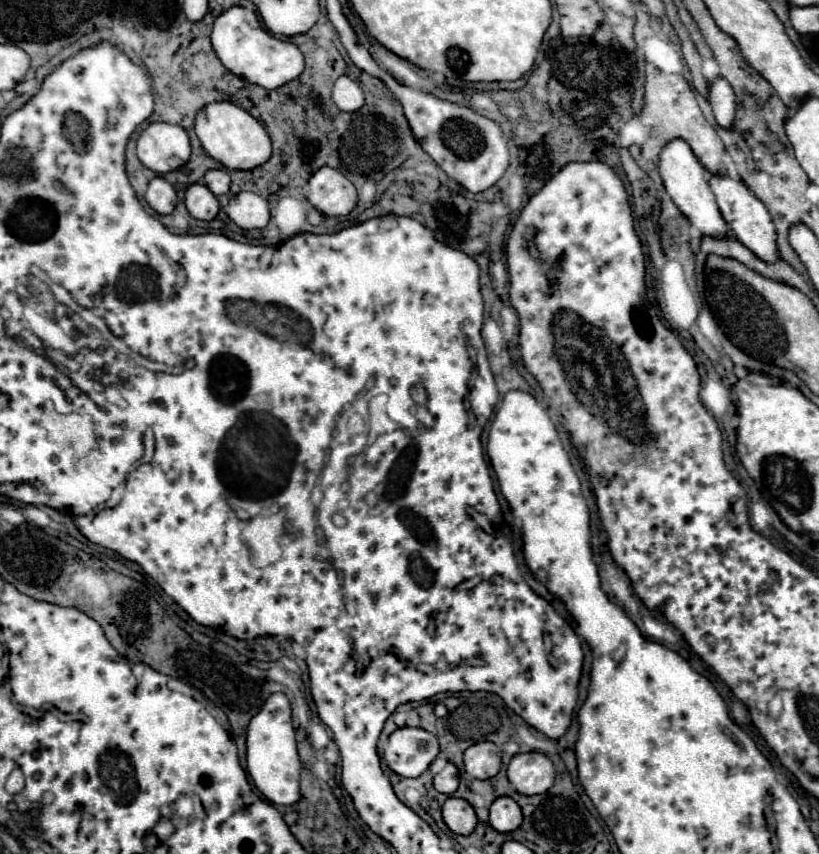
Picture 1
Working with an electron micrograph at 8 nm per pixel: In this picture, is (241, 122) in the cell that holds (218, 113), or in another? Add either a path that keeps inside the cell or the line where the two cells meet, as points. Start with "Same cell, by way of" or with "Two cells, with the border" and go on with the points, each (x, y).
Same cell, by way of (231, 115)

